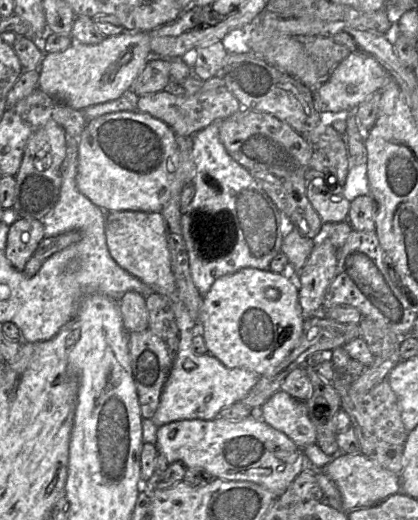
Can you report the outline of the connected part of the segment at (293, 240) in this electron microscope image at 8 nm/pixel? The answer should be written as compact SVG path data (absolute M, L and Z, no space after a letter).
M293 226L288 227L288 232L284 235L281 246L281 252L288 259L288 269L282 272L282 274L297 281L297 274L304 266L316 241L301 236Z

